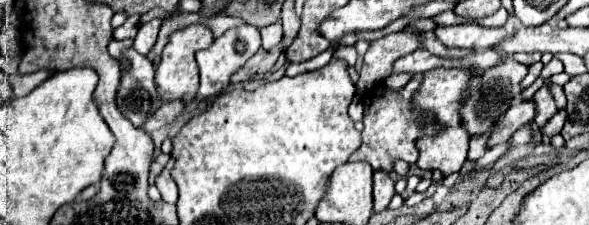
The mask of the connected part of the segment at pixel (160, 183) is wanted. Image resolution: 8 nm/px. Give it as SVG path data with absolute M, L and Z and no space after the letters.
M170 158L170 162L164 166L162 174L156 178L156 186L162 194L162 200L168 202L168 204L176 204L176 200L178 200L178 186L172 180L172 174L170 174L172 168L174 168L174 158Z

